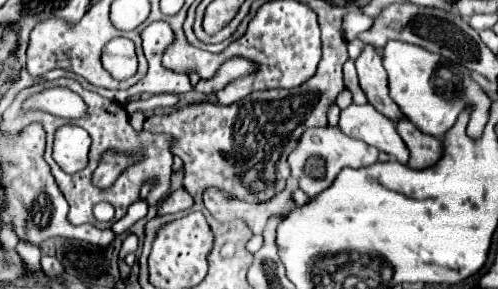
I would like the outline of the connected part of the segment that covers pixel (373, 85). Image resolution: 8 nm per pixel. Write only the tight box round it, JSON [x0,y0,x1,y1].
[355,46,403,120]

